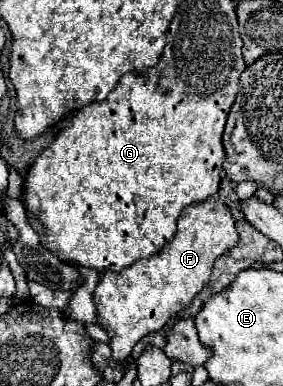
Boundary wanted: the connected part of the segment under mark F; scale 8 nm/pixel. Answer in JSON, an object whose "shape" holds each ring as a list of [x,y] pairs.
{"shape":[[[205,200],[199,204],[187,206],[187,208],[183,208],[183,212],[177,220],[175,238],[171,242],[167,242],[157,254],[153,254],[149,260],[137,260],[135,264],[127,266],[121,272],[105,270],[101,274],[101,280],[93,292],[93,302],[97,308],[97,324],[109,334],[109,346],[113,350],[115,362],[125,362],[131,356],[131,350],[137,340],[141,340],[145,334],[161,330],[169,318],[173,318],[183,308],[187,308],[191,304],[191,300],[207,286],[213,262],[223,252],[227,252],[231,246],[235,246],[239,240],[233,222],[235,220],[233,220],[229,208],[221,202]]]}

